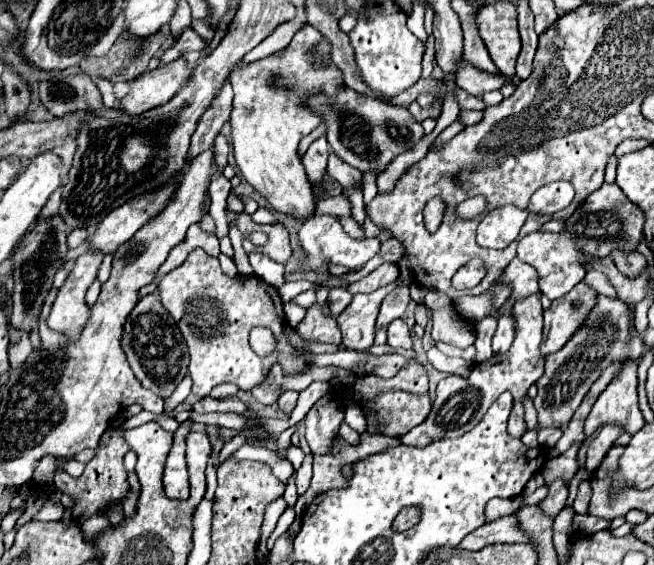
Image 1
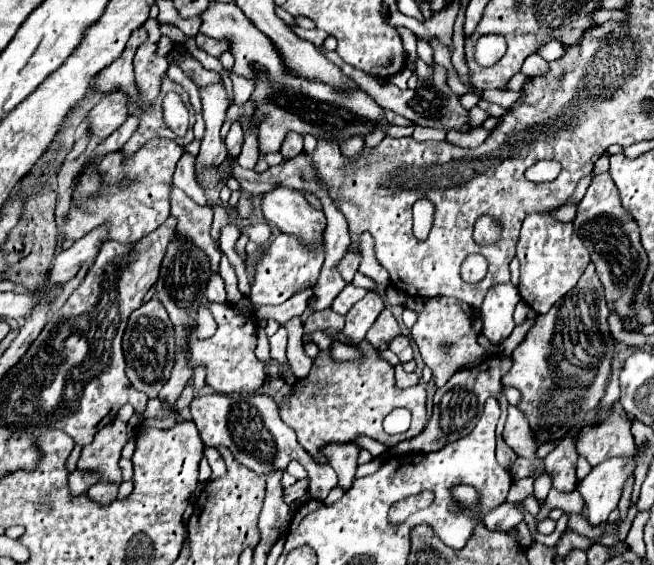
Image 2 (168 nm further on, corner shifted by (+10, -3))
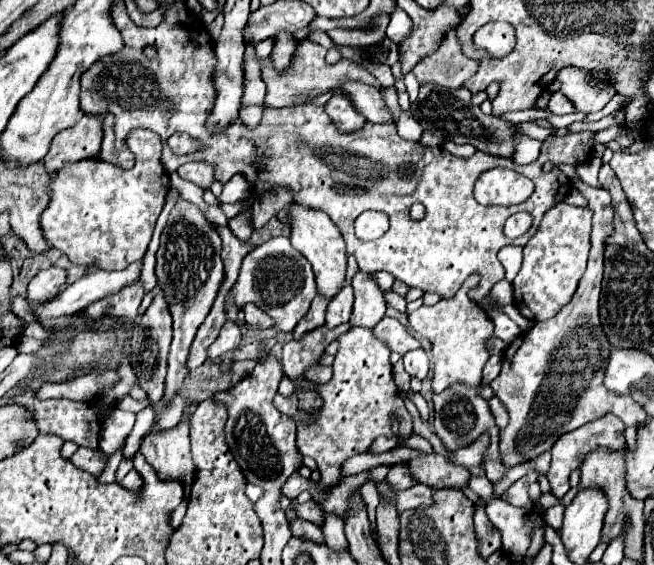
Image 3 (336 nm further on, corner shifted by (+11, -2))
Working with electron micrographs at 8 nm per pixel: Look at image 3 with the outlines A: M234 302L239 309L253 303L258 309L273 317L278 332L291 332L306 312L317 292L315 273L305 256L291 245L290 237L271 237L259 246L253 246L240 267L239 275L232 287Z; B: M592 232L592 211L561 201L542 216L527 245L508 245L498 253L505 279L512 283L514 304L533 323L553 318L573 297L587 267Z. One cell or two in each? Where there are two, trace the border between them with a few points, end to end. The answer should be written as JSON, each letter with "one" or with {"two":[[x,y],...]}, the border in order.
{"A":"one","B":{"two":[[523,247],[520,268],[512,282]]}}

